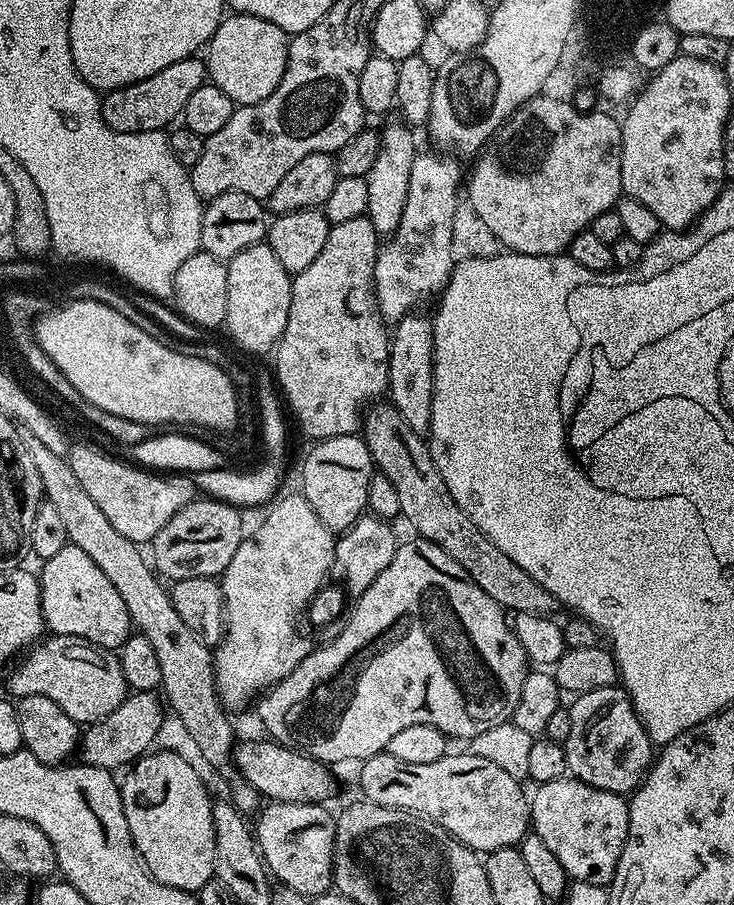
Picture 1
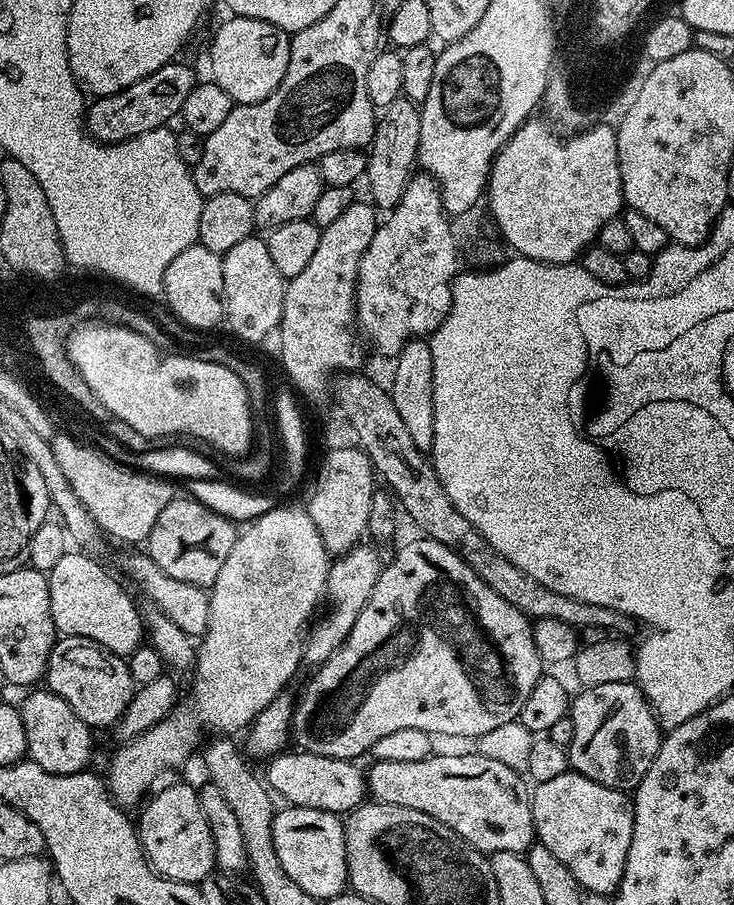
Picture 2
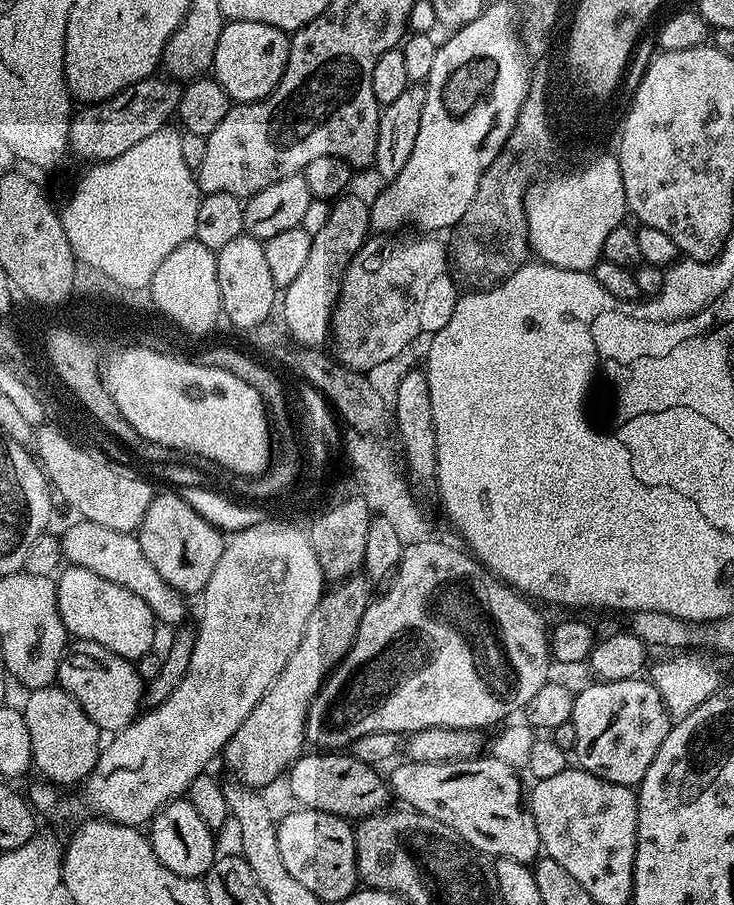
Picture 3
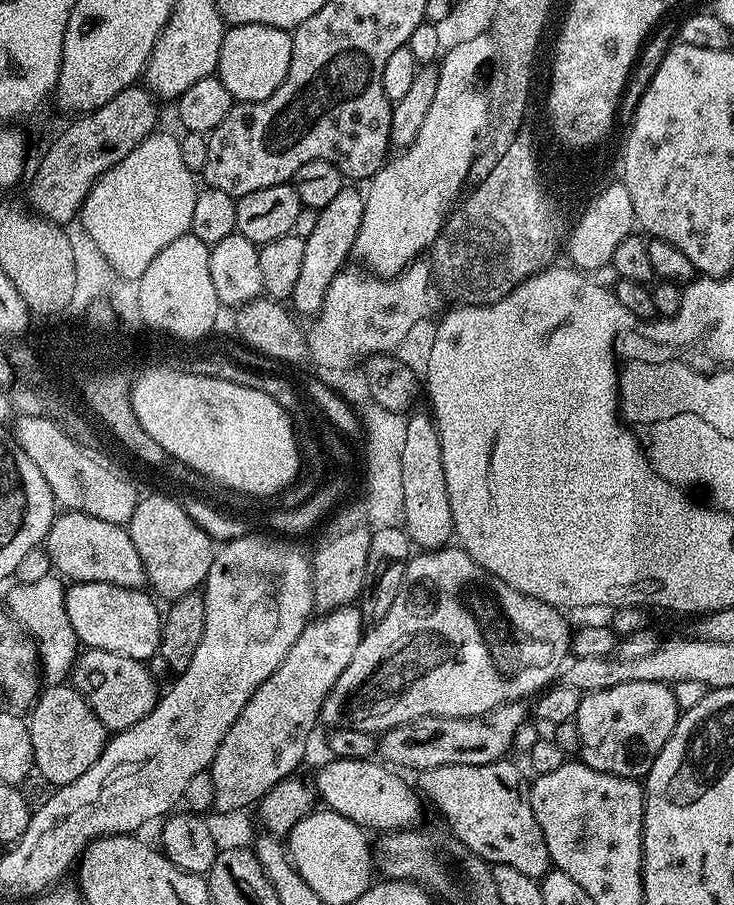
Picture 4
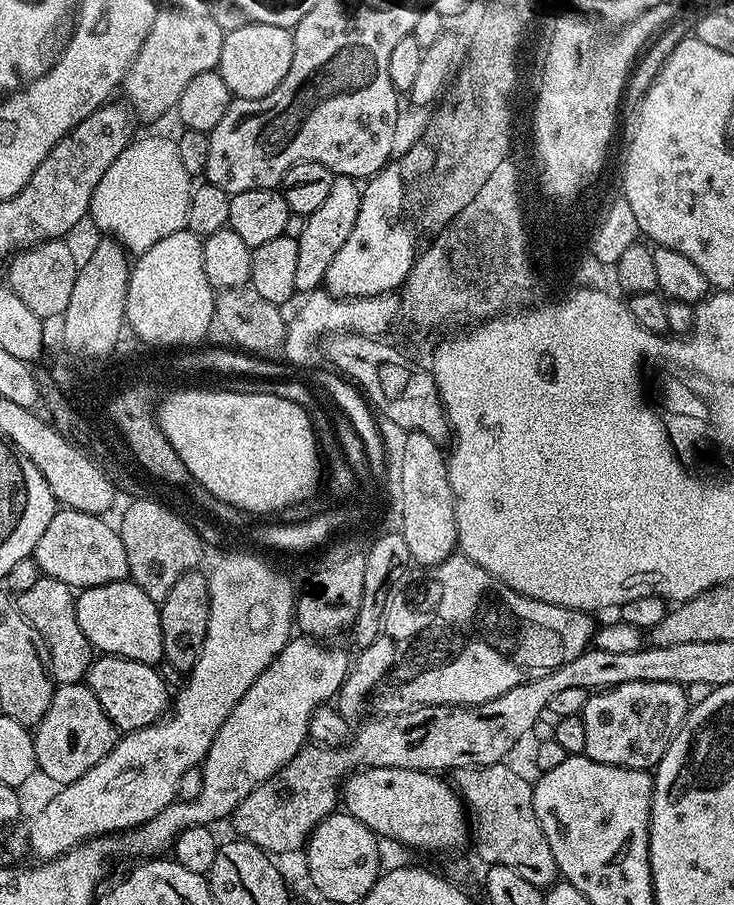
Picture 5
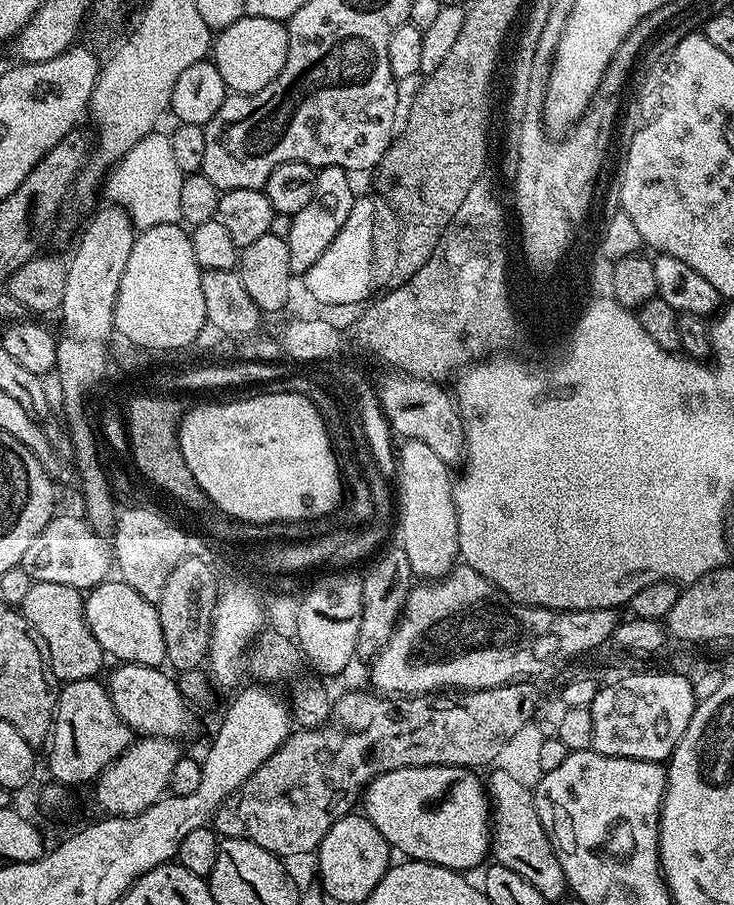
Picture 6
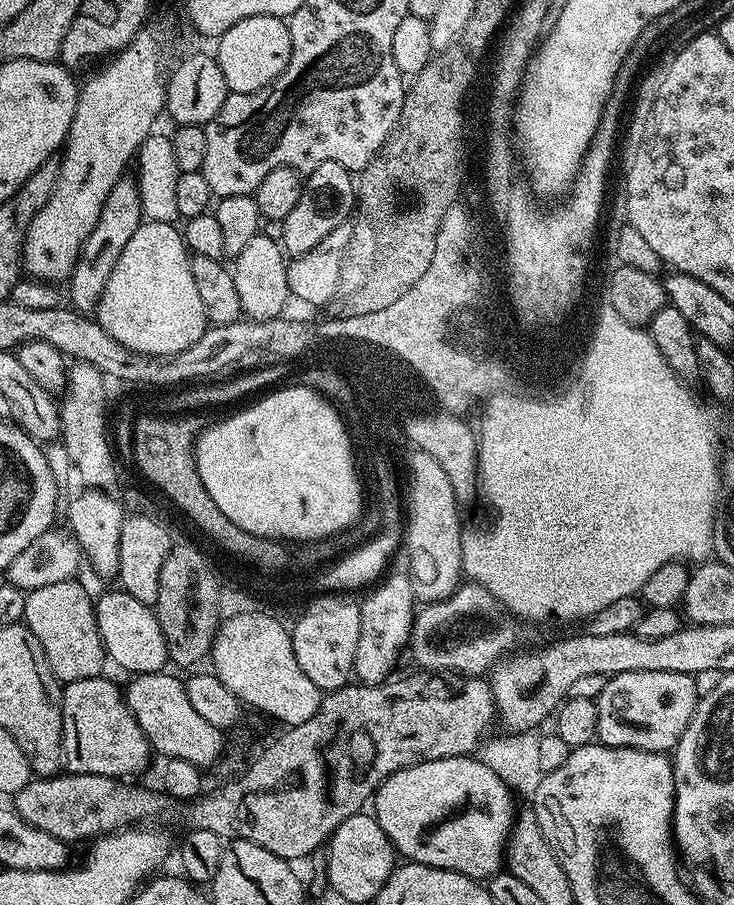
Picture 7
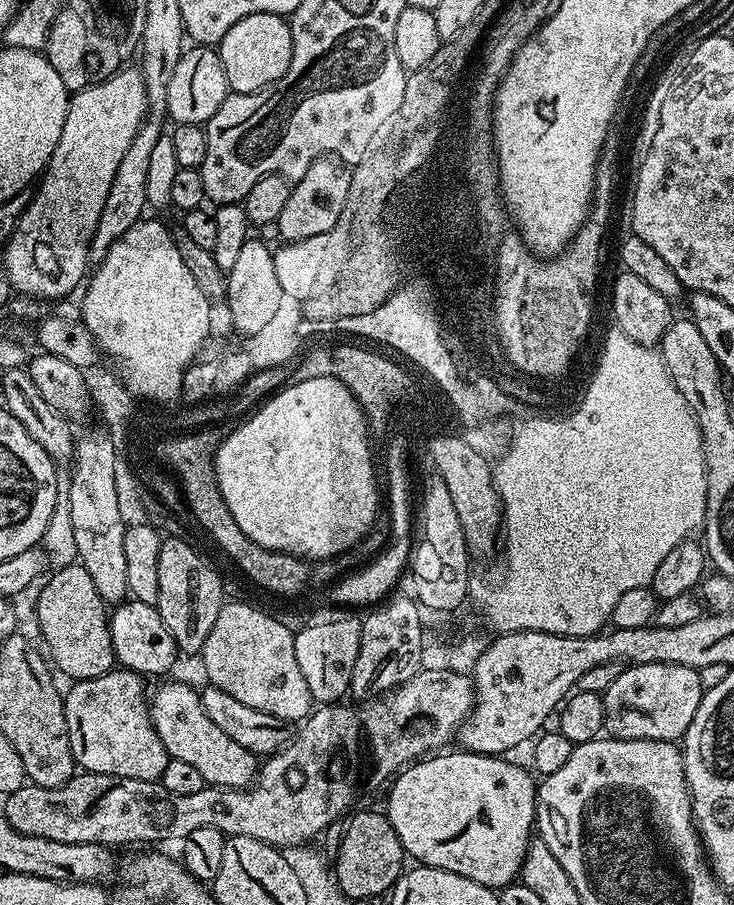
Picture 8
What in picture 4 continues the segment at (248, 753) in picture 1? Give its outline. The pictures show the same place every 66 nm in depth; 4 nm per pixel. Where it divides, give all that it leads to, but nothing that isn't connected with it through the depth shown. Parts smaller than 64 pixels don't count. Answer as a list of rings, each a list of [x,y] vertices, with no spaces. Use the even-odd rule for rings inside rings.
[[[332,758],[329,761],[329,764],[324,764],[317,770],[316,780],[314,779],[315,795],[319,799],[320,796],[324,799],[323,807],[325,809],[350,818],[365,830],[377,828],[377,833],[380,834],[402,828],[415,828],[421,823],[421,793],[413,785],[412,789],[400,777],[403,775],[399,771],[393,770],[383,763],[375,764],[372,758],[355,760]]]

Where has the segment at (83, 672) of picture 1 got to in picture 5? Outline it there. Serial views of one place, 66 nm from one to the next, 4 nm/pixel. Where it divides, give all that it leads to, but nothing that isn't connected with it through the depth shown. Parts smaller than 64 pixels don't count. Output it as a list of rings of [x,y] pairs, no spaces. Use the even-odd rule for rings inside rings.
[[[97,655],[88,668],[86,683],[94,698],[98,698],[102,710],[106,710],[110,722],[124,734],[156,723],[170,708],[170,684],[162,679],[153,665],[137,660]]]

